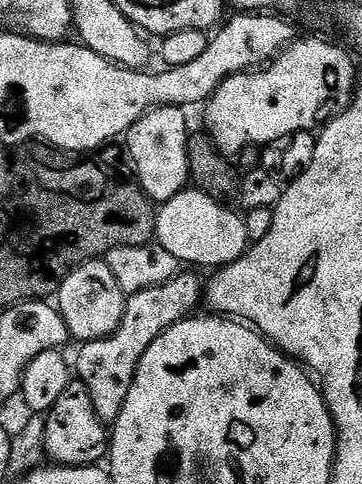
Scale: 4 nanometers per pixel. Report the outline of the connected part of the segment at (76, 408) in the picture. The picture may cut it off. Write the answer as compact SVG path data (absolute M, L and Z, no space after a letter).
M70 383L63 398L59 398L59 402L55 402L55 406L49 409L44 419L46 424L45 455L54 465L67 468L88 468L100 465L106 459L111 443L111 432L101 421L99 414L95 414L95 402L91 402L91 394L85 384Z

